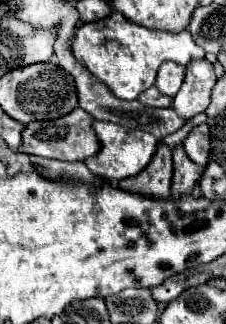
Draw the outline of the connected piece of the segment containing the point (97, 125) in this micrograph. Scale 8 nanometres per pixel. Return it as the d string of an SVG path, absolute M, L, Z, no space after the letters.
M94 121L92 129L96 131L96 137L100 141L100 151L94 157L88 157L84 163L94 175L110 179L110 181L112 179L120 181L120 179L126 179L126 177L132 177L132 175L140 173L148 165L148 161L152 159L152 155L156 151L156 145L158 145L158 139L154 135L148 135L144 131L124 129L116 123Z

